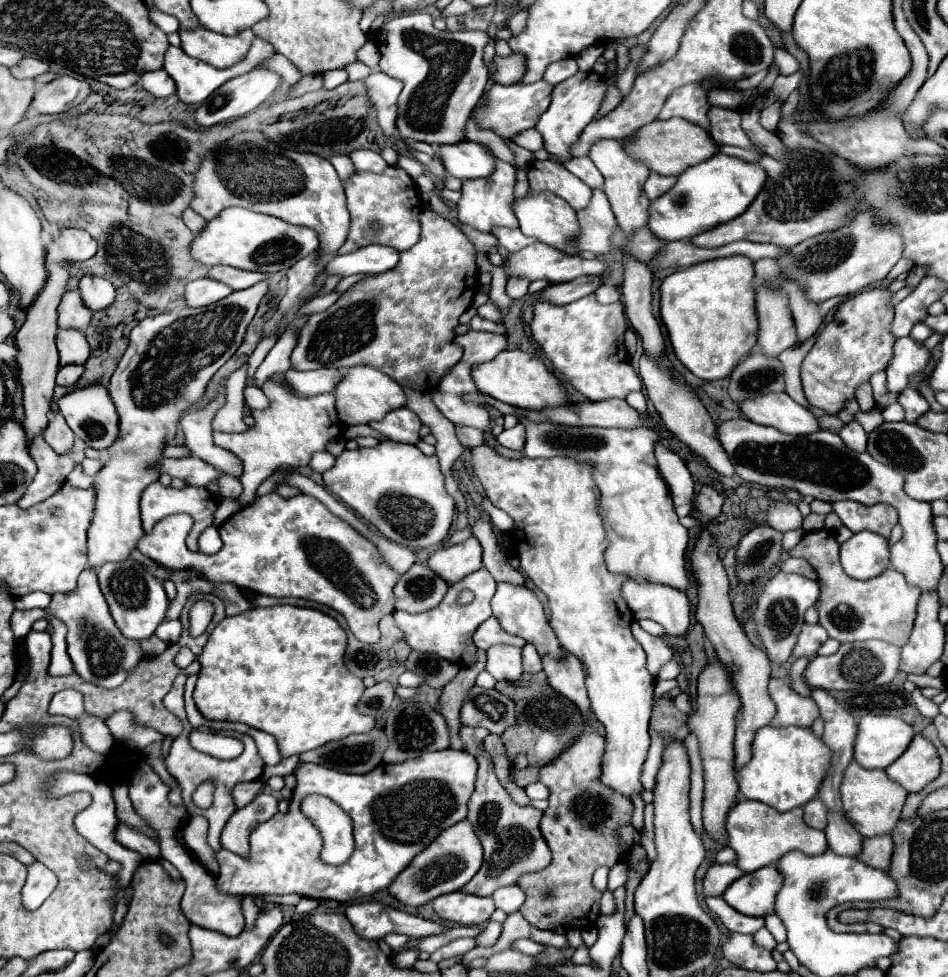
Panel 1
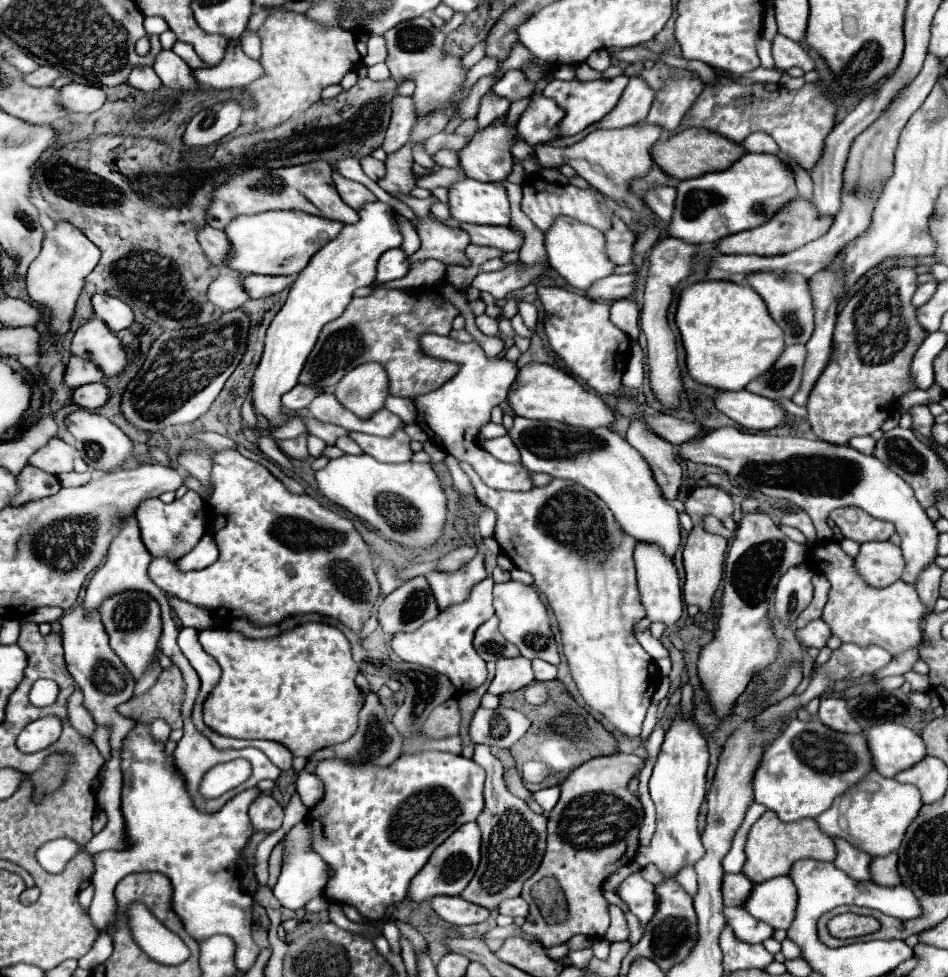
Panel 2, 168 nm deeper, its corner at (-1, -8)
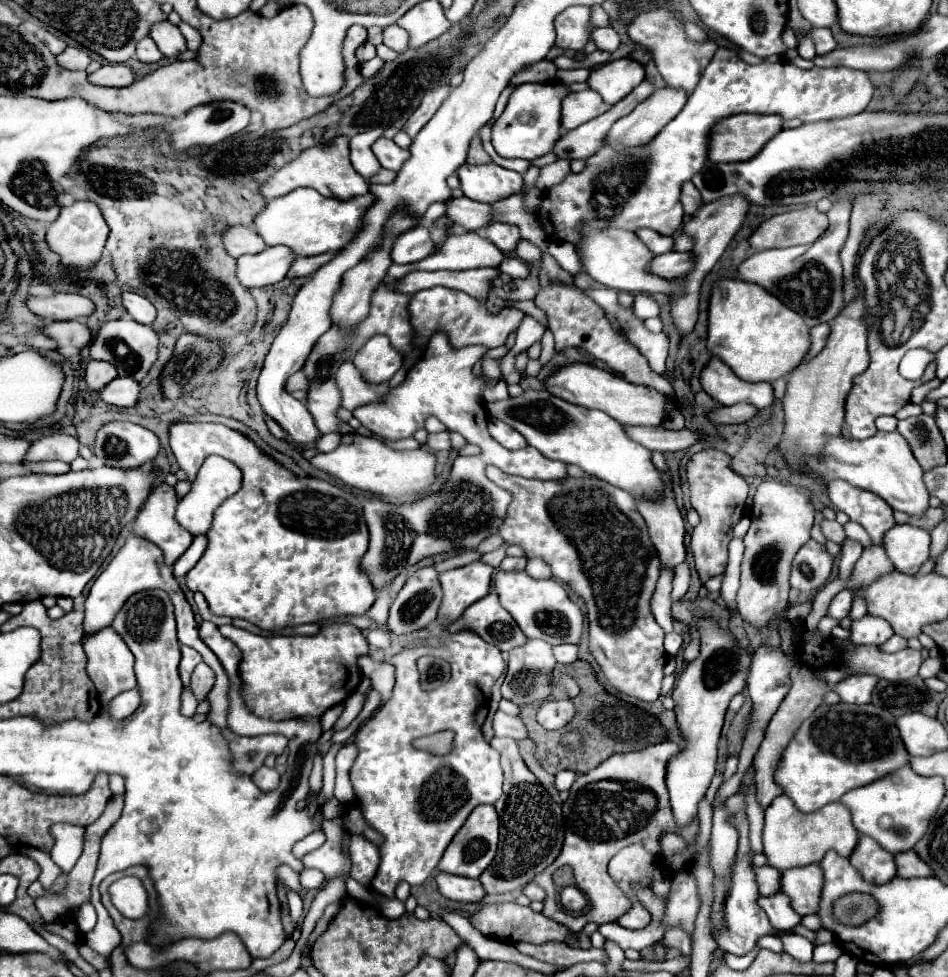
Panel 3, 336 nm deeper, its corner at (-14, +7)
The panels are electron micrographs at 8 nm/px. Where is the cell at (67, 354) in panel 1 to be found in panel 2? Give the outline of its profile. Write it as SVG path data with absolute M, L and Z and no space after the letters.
M75 354L69 356L67 370L65 370L65 384L69 388L99 382L101 378L103 378L103 372L99 372L99 368L95 368L95 364L91 364L91 360L83 360Z

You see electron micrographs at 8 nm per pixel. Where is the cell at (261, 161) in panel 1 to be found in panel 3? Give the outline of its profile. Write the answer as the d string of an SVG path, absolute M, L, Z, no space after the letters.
M338 137L328 145L316 145L306 149L294 161L276 171L274 177L270 177L270 181L262 187L262 193L264 197L272 199L286 195L298 187L312 187L324 197L336 197L336 199L350 199L354 195L368 193L368 183L364 181L364 177L360 177L360 173L356 173L356 169L352 169L348 137Z

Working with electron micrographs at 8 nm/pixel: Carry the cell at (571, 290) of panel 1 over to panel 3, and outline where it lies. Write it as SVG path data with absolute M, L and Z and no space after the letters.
M664 253L654 257L650 271L668 279L684 277L694 267L694 253Z

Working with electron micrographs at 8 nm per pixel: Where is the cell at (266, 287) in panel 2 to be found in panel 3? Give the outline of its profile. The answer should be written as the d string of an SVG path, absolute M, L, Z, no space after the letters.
M322 253L322 255L314 255L314 257L298 257L290 271L288 277L306 277L316 273L316 269L320 269L320 265L326 265L336 253Z

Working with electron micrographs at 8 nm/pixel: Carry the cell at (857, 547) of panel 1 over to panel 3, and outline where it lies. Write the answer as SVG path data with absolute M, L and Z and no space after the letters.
M894 525L884 537L884 549L898 571L914 575L930 559L930 533L912 525Z

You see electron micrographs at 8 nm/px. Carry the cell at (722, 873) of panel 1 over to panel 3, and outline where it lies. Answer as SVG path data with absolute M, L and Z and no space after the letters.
M770 865L756 867L756 881L760 887L760 895L772 895L780 891L780 871L772 869Z

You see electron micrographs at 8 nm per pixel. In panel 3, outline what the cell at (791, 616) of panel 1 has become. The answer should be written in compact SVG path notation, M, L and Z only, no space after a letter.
M814 539L800 547L792 561L792 577L790 583L798 591L818 591L826 585L832 571L832 555L828 555L826 547Z

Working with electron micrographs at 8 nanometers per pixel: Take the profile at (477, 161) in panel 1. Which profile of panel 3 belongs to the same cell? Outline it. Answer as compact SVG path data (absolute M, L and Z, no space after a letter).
M560 81L550 83L524 83L520 85L508 99L504 113L498 117L492 127L492 145L500 157L520 157L520 159L536 159L544 153L550 153L556 141L562 137L560 111L562 99L570 93L570 89Z

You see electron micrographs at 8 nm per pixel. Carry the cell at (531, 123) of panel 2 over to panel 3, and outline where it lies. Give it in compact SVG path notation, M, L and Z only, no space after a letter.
M580 91L580 93L570 93L562 101L562 127L566 131L576 129L578 125L588 123L592 117L598 117L600 113L606 113L612 105L604 103L602 97L592 91Z

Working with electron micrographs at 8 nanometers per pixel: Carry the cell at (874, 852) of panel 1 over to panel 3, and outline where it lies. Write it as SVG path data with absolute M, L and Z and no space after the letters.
M906 851L894 857L896 859L896 867L898 867L898 875L904 879L912 879L912 877L932 877L932 869L928 869L928 865L924 861L920 861L920 857L914 851Z

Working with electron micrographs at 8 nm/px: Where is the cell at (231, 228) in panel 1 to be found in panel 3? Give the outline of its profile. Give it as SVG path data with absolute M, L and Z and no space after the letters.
M296 189L288 195L272 199L266 209L256 217L254 225L266 245L286 245L296 255L320 255L326 251L340 251L360 229L360 219L372 205L372 193L352 197L346 201L328 199L316 193L316 189Z

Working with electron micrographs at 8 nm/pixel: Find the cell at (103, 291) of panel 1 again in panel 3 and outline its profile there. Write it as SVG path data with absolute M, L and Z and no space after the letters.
M126 291L126 293L122 295L122 301L124 301L124 307L126 307L126 311L132 315L134 321L144 323L144 325L150 325L150 323L156 319L156 309L154 309L154 305L152 305L148 299L144 299L142 295L132 293L132 291Z

